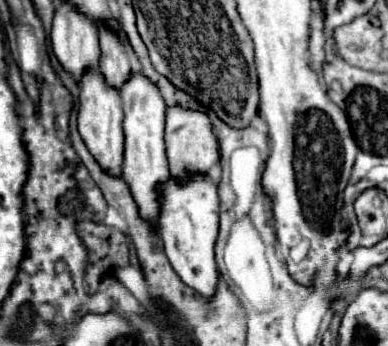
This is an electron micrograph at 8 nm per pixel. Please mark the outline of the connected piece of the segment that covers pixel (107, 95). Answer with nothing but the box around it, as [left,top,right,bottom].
[78,69,124,177]

